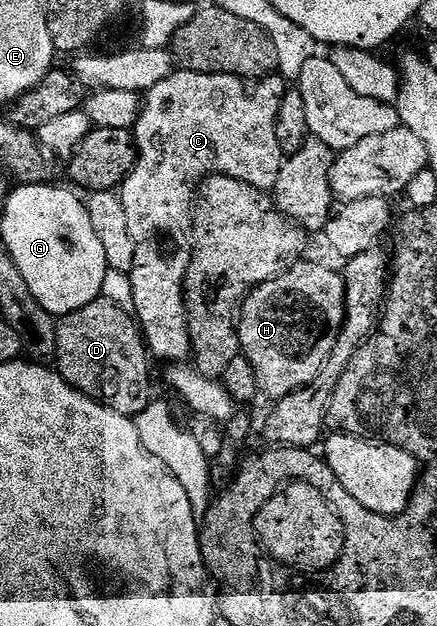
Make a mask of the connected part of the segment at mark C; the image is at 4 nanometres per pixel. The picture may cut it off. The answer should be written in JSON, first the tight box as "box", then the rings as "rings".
{"box":[121,70,289,362],"rings":[[[182,70],[172,71],[169,78],[157,82],[145,93],[145,99],[142,101],[139,117],[133,129],[135,137],[136,158],[133,170],[121,185],[121,199],[125,206],[125,219],[129,221],[129,238],[133,238],[133,270],[130,272],[131,285],[133,286],[133,315],[141,325],[141,331],[147,346],[147,351],[156,361],[169,360],[168,362],[183,362],[191,356],[191,339],[187,329],[187,311],[183,301],[183,283],[187,267],[191,261],[189,255],[189,237],[191,235],[191,214],[193,211],[193,197],[201,183],[208,174],[217,176],[228,176],[237,178],[254,188],[264,190],[274,189],[277,182],[277,174],[281,174],[281,166],[285,159],[281,150],[281,142],[277,142],[277,110],[281,106],[281,98],[289,90],[288,81],[284,80],[279,74],[272,74],[262,77],[254,83],[248,82],[241,76],[226,76],[225,74],[201,74],[200,72],[185,72]]]}

